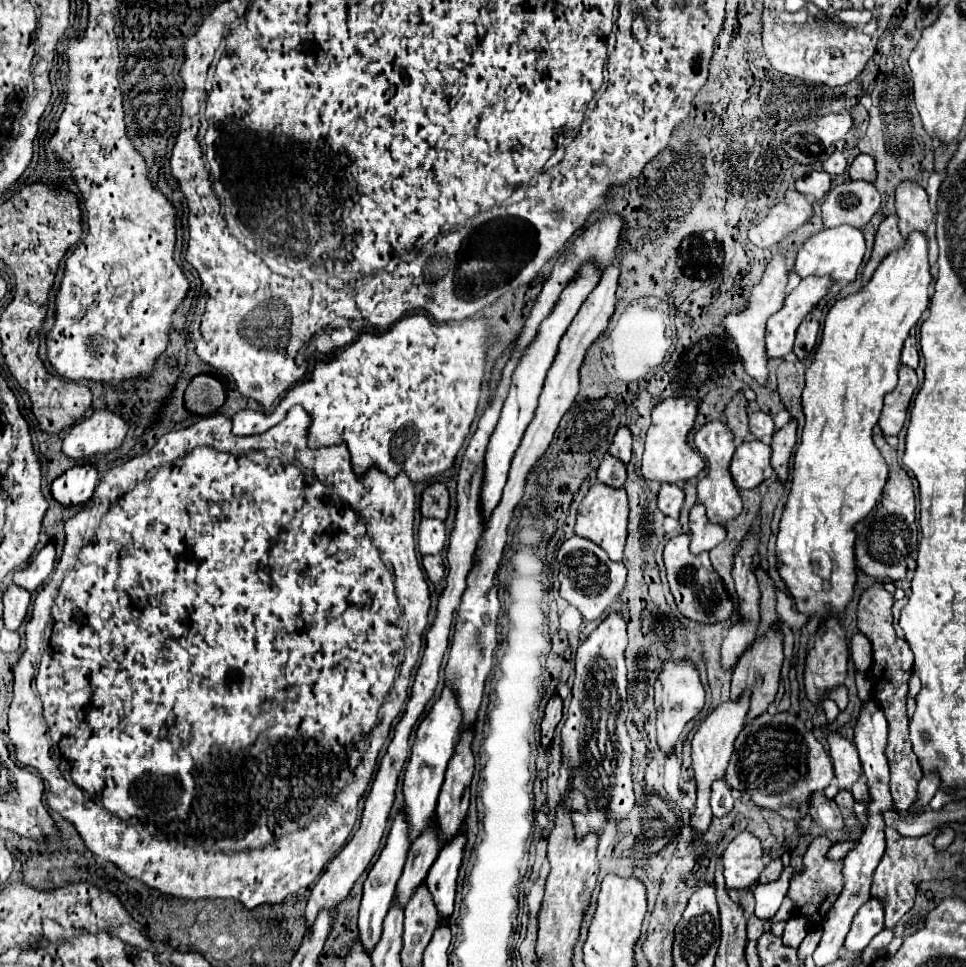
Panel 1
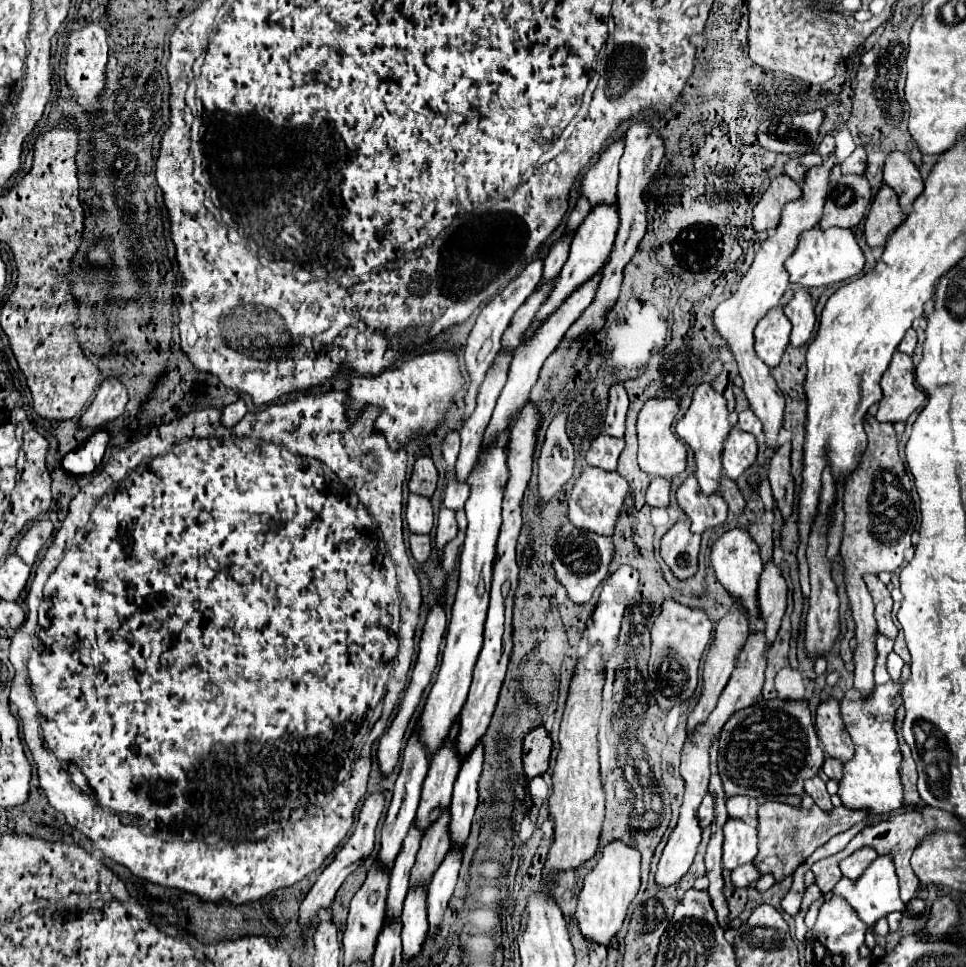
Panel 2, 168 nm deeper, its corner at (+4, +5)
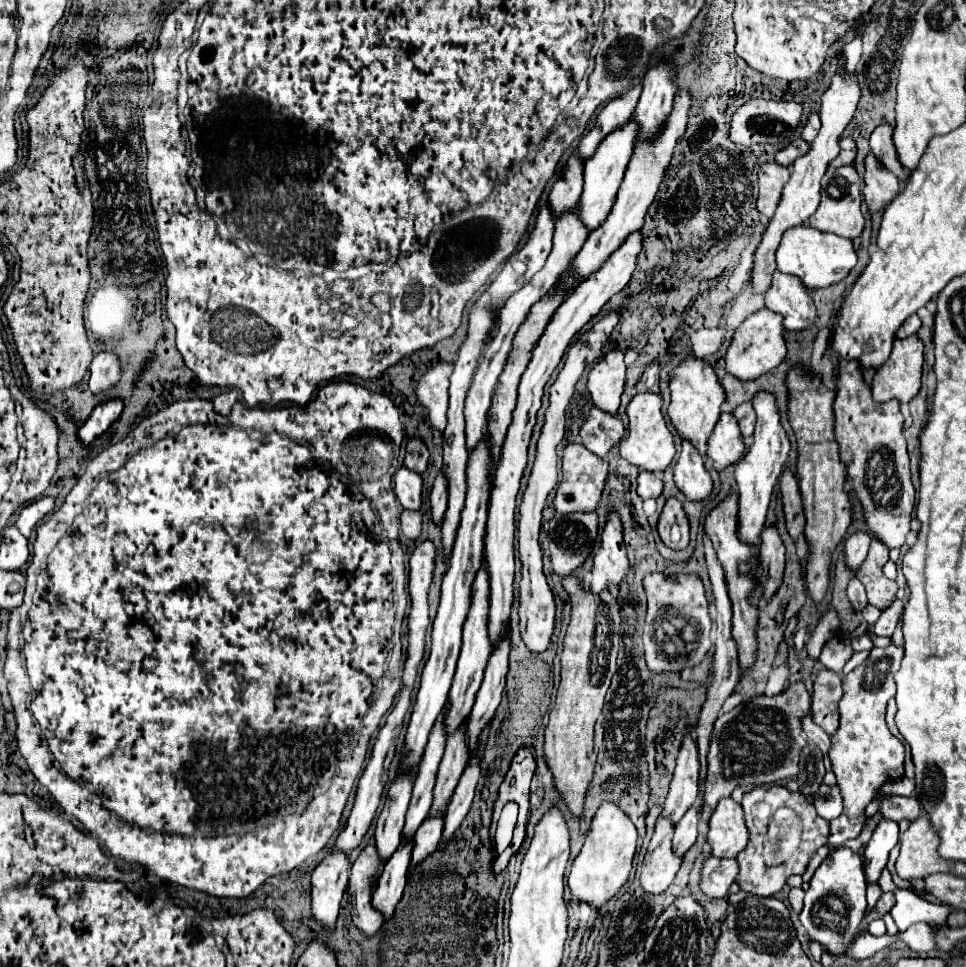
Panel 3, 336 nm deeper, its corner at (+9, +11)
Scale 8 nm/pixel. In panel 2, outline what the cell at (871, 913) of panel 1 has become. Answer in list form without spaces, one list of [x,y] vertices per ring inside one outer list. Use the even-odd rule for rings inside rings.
[[[877,857],[861,875],[861,879],[857,881],[849,881],[847,877],[843,877],[833,889],[831,893],[825,895],[825,899],[831,899],[833,895],[843,897],[859,915],[859,919],[867,925],[873,927],[879,919],[887,917],[893,911],[903,911],[903,901],[899,897],[899,883],[897,883],[897,875],[895,875],[895,867],[891,857]]]

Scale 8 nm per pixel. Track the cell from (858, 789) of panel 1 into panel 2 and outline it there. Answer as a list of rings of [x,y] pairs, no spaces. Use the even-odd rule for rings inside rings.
[[[889,681],[887,685],[875,687],[871,697],[861,699],[861,695],[855,689],[849,689],[843,697],[841,703],[841,717],[845,723],[845,729],[849,731],[853,745],[855,745],[855,757],[845,763],[843,769],[843,779],[839,783],[837,795],[841,797],[843,805],[849,809],[871,809],[869,819],[865,823],[853,825],[849,831],[835,835],[829,839],[829,843],[821,845],[817,851],[821,851],[821,857],[835,855],[841,851],[863,827],[867,827],[873,819],[877,819],[883,813],[895,811],[903,807],[903,785],[899,779],[899,763],[901,763],[901,751],[897,743],[897,735],[893,731],[893,721],[895,721],[895,711],[901,705],[901,683],[899,681]]]

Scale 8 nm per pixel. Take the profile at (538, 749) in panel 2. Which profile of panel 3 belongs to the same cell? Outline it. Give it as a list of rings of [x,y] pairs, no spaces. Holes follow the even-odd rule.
[[[522,747],[516,757],[512,759],[512,765],[510,765],[510,771],[506,773],[502,785],[500,785],[500,793],[498,793],[498,799],[494,803],[494,813],[492,813],[492,823],[490,823],[490,837],[494,839],[494,833],[496,833],[496,823],[500,819],[500,811],[506,803],[514,801],[518,805],[518,823],[516,823],[516,829],[514,829],[514,839],[512,843],[504,849],[504,853],[496,859],[494,863],[494,875],[498,875],[501,871],[506,869],[508,861],[512,855],[518,853],[522,841],[524,841],[524,829],[526,829],[526,821],[528,821],[528,809],[530,809],[530,801],[528,801],[528,795],[530,795],[530,779],[534,775],[534,769],[536,769],[536,761],[530,753],[530,749]]]

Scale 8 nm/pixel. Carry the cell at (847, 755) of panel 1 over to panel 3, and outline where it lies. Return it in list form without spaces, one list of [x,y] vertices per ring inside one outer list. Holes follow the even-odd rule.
[[[822,669],[816,675],[812,691],[812,719],[828,735],[838,729],[838,701],[842,699],[842,677],[836,671]]]

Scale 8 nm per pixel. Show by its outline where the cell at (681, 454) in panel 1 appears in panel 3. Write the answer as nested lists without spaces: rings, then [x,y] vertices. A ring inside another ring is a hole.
[[[638,393],[628,403],[626,413],[628,413],[630,423],[628,423],[628,437],[620,441],[620,455],[624,459],[628,459],[632,465],[644,467],[646,471],[664,471],[672,463],[676,449],[674,449],[674,437],[672,437],[672,433],[670,433],[670,429],[666,425],[664,415],[662,415],[662,399],[660,399],[660,395],[656,395],[656,393]]]

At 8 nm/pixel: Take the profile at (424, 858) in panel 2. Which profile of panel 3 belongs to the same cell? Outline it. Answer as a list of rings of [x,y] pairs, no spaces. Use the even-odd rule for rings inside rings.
[[[466,721],[446,741],[446,751],[438,769],[438,779],[434,787],[434,803],[432,803],[430,815],[438,815],[446,809],[460,781],[460,773],[464,771],[464,765],[468,761],[468,733],[464,733],[464,729],[466,729]]]

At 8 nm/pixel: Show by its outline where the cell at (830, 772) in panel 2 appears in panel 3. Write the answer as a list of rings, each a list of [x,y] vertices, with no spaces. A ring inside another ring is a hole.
[[[810,713],[804,715],[804,719],[802,719],[802,729],[804,729],[804,733],[808,735],[808,739],[812,739],[812,741],[820,747],[822,753],[828,753],[828,749],[830,749],[830,737],[828,737],[828,733],[824,733],[824,729],[820,729],[818,725],[814,725]]]

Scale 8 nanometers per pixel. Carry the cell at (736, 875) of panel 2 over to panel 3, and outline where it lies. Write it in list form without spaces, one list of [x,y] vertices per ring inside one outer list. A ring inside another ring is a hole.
[[[708,857],[702,865],[702,875],[700,875],[702,893],[708,897],[728,897],[736,873],[738,873],[736,859]]]

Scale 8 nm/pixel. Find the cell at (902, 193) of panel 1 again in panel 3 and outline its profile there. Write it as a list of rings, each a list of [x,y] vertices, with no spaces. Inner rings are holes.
[[[882,123],[878,125],[872,135],[870,135],[870,149],[872,153],[882,161],[882,165],[892,171],[902,183],[908,181],[908,173],[904,171],[904,167],[900,165],[898,157],[896,157],[896,149],[892,143],[892,127],[890,123]]]

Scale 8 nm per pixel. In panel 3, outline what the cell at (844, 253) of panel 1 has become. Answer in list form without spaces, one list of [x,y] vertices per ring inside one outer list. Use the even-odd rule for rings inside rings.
[[[798,225],[784,233],[782,243],[776,251],[778,271],[798,277],[806,289],[822,289],[842,281],[850,269],[856,265],[856,253],[852,241],[846,237],[838,237],[834,233],[824,233],[812,229],[810,225]]]

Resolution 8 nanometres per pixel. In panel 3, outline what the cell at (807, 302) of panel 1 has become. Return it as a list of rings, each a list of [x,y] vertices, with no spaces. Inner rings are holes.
[[[760,309],[752,313],[746,321],[740,323],[740,327],[734,333],[734,339],[732,339],[732,361],[734,363],[730,363],[730,347],[728,347],[728,353],[724,357],[726,371],[740,381],[752,381],[768,373],[770,369],[774,369],[776,365],[780,365],[786,357],[786,343],[784,343],[782,333],[784,333],[784,325],[782,325],[780,315],[772,313],[770,309]]]

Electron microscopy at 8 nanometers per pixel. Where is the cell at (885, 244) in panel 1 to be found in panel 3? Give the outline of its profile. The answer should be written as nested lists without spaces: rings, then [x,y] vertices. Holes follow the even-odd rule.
[[[868,153],[864,165],[866,165],[864,201],[870,211],[878,211],[900,193],[900,181],[894,173],[890,173],[884,165],[880,165],[874,153]]]

